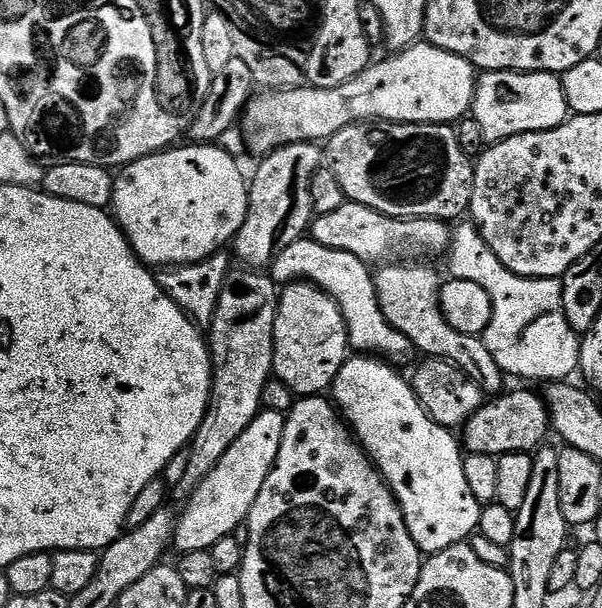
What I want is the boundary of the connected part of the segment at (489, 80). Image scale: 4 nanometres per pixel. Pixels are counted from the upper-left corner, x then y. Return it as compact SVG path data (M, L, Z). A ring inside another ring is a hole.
M487 71L474 84L472 116L487 144L529 131L547 131L566 122L568 108L561 78L548 71Z

